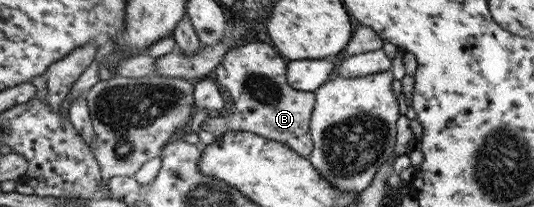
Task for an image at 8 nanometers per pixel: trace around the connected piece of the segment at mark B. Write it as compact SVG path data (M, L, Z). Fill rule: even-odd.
M248 43L230 48L221 57L220 63L216 65L213 72L216 85L222 86L221 89L228 91L233 101L233 108L226 117L217 116L217 113L216 115L210 114L202 122L201 129L209 131L216 138L224 137L227 132L233 130L255 133L260 138L283 143L294 153L306 158L313 146L309 134L309 119L313 108L314 94L313 92L302 92L287 84L285 78L286 64L286 59L282 58L274 47L270 47L266 43Z

